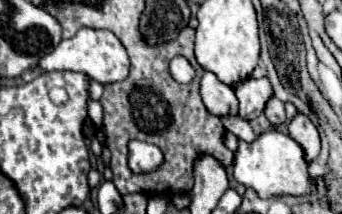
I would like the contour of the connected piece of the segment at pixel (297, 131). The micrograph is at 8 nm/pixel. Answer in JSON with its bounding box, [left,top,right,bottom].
[288,113,320,161]

